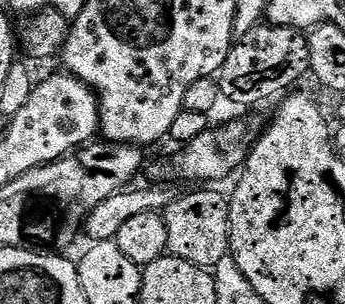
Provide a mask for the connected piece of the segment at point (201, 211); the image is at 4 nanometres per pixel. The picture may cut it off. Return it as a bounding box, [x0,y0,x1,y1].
[162,187,230,270]

